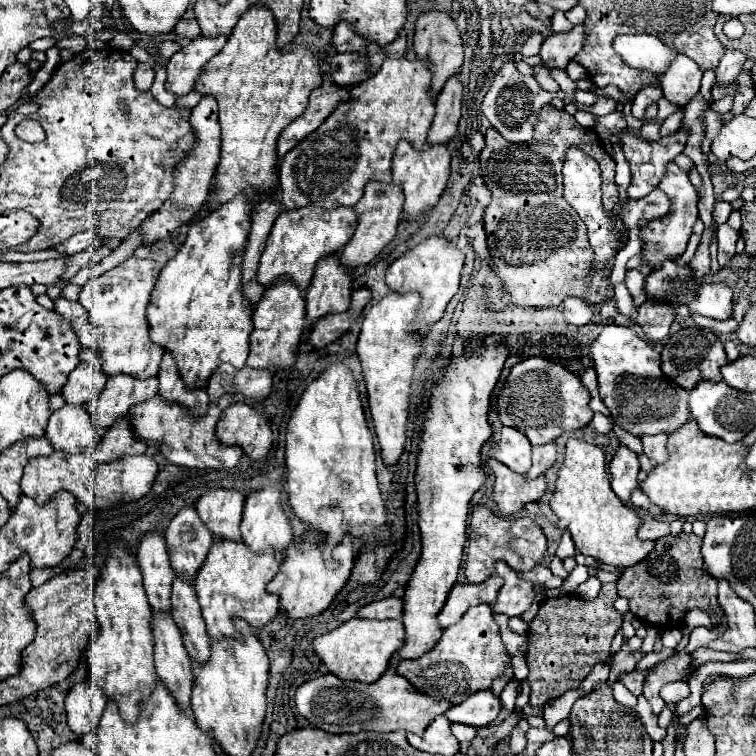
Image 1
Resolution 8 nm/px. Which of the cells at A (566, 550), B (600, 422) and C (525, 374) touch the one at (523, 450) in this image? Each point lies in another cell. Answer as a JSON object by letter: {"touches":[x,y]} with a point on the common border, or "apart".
{"A":"apart","B":"apart","C":{"touches":[526,438]}}

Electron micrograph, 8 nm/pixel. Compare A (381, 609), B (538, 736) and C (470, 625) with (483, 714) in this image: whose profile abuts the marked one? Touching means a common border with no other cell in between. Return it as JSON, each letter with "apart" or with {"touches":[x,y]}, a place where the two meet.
{"A":"apart","B":"apart","C":{"touches":[470,695]}}

